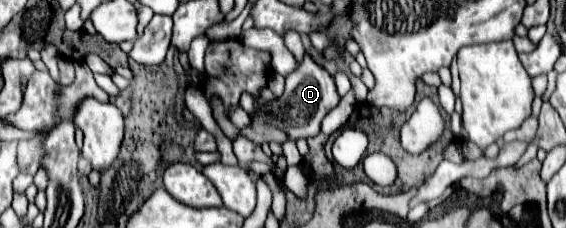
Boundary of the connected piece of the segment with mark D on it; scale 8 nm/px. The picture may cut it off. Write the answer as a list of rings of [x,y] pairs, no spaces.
[[[305,55],[303,63],[285,79],[285,91],[279,99],[273,99],[271,103],[257,105],[255,115],[251,115],[251,125],[239,131],[239,137],[247,137],[255,145],[269,145],[271,141],[277,141],[283,145],[285,141],[297,141],[297,139],[309,139],[317,137],[321,133],[321,121],[325,115],[337,107],[339,95],[335,89],[333,77],[319,67],[309,55]]]

